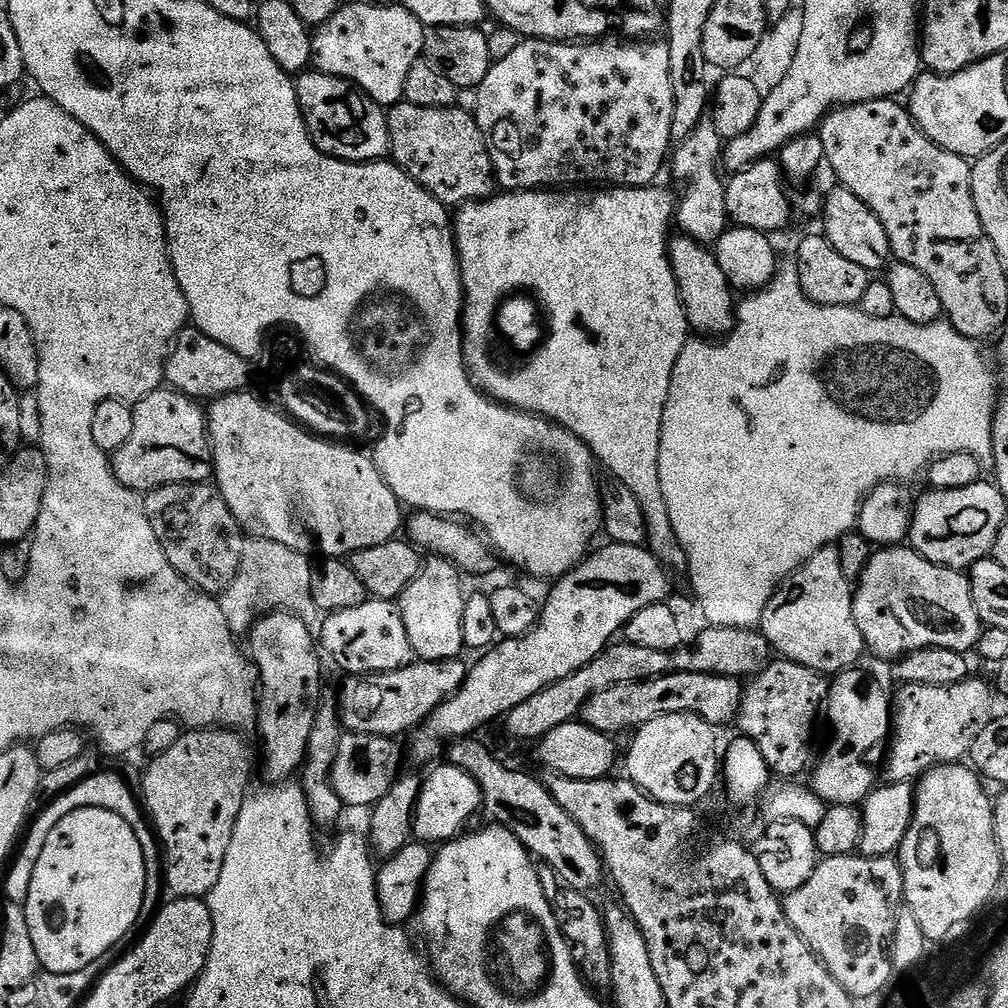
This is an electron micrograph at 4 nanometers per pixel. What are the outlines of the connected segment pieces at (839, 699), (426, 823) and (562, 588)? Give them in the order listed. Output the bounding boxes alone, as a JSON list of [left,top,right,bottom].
[[810,666,890,806],[412,762,482,846],[412,543,669,765]]

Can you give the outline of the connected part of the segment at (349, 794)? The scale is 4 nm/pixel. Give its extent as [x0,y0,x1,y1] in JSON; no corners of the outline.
[332,731,401,809]

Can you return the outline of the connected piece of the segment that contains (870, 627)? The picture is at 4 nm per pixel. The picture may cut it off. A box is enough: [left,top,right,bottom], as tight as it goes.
[852,546,982,662]

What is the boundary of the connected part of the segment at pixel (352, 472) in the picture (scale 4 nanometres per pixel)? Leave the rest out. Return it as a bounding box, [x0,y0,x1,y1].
[206,391,402,558]

